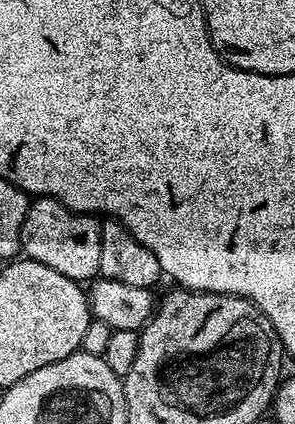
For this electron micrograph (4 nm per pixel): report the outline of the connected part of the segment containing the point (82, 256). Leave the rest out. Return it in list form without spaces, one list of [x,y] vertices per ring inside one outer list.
[[[38,197],[31,202],[22,226],[21,254],[32,261],[40,261],[40,265],[48,265],[48,269],[56,269],[56,273],[64,273],[64,277],[79,281],[90,281],[98,275],[100,269],[100,229],[101,222],[93,215],[85,215],[64,206],[60,201]]]

